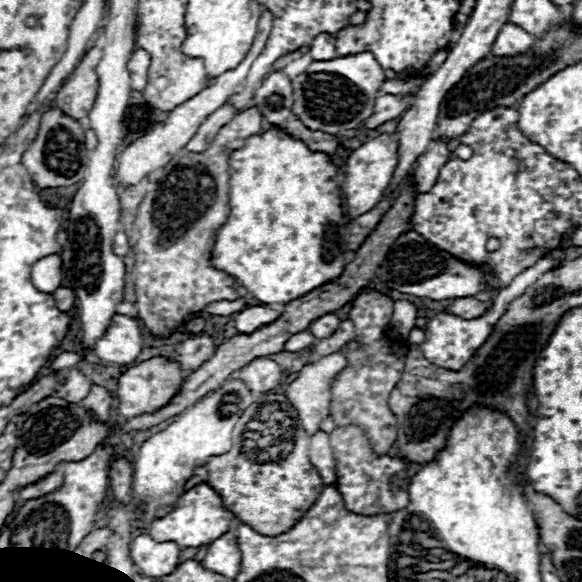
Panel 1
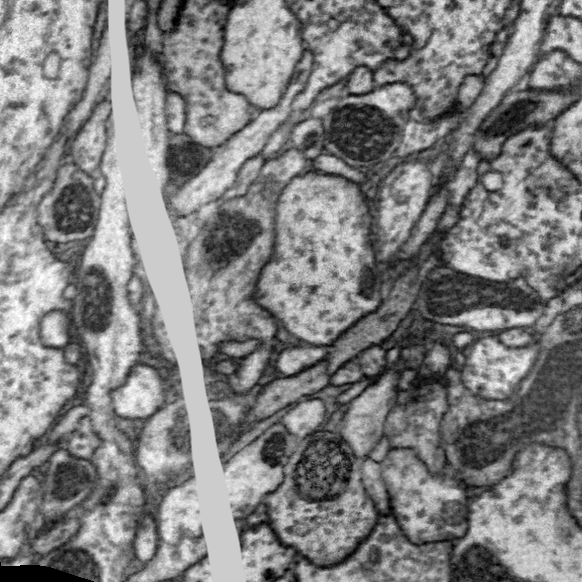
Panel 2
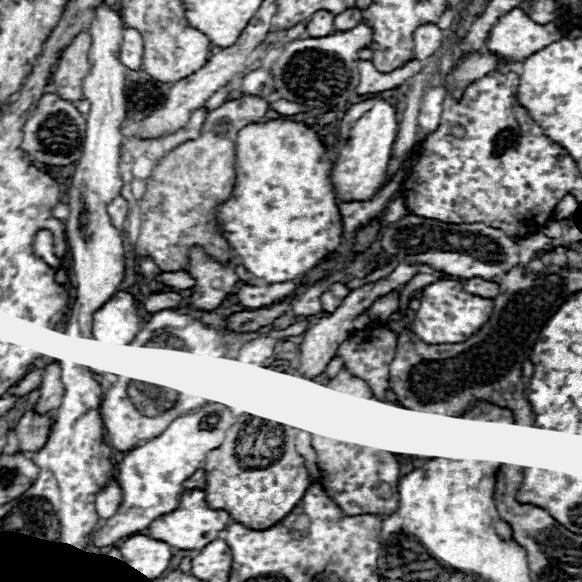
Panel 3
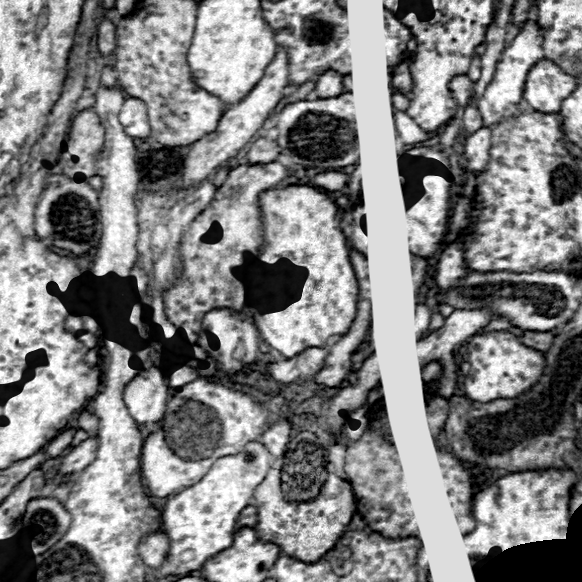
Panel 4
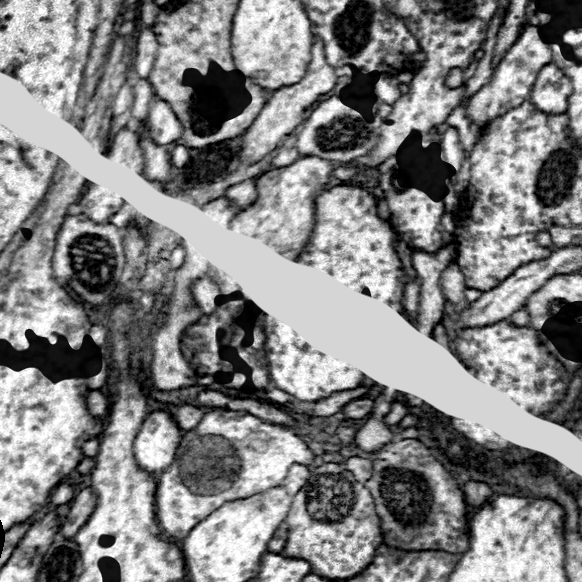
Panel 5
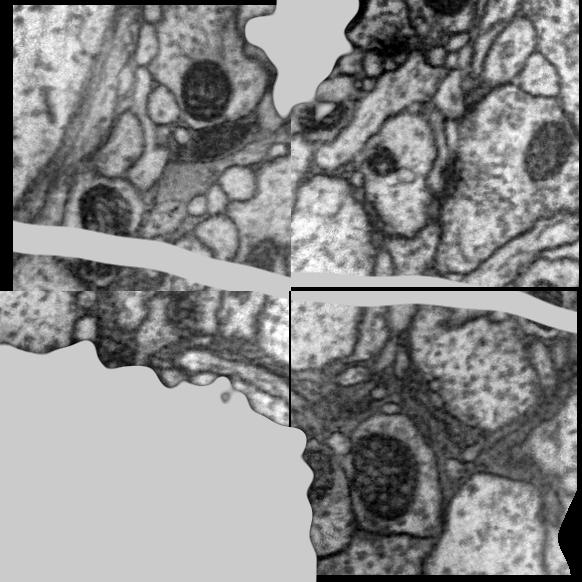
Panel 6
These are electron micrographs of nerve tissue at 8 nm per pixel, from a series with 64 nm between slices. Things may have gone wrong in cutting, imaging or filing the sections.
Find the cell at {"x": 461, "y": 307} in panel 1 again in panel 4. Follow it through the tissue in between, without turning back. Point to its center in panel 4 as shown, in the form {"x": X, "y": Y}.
{"x": 544, "y": 342}

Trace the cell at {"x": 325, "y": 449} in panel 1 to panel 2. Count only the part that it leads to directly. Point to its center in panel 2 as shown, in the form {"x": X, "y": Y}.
{"x": 373, "y": 482}

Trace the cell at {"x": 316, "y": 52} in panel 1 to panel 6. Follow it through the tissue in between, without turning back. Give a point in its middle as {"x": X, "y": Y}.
{"x": 350, "y": 62}

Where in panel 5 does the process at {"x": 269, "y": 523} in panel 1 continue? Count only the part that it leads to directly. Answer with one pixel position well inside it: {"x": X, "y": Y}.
{"x": 339, "y": 551}

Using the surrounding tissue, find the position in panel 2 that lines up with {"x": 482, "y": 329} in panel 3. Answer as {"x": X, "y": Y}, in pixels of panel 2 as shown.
{"x": 531, "y": 380}

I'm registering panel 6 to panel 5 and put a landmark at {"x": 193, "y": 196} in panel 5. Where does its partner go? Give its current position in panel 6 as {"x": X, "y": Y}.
{"x": 195, "y": 173}

